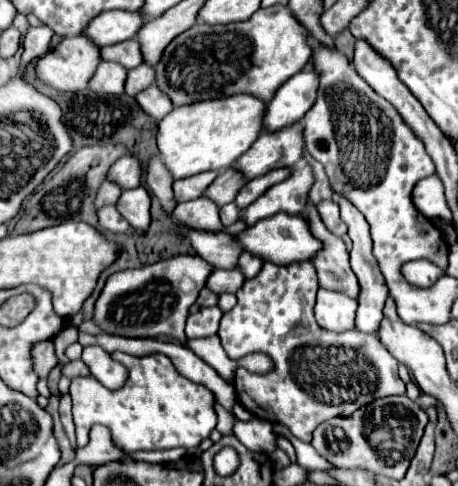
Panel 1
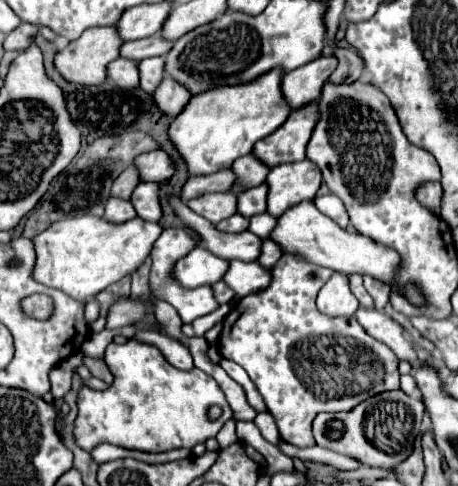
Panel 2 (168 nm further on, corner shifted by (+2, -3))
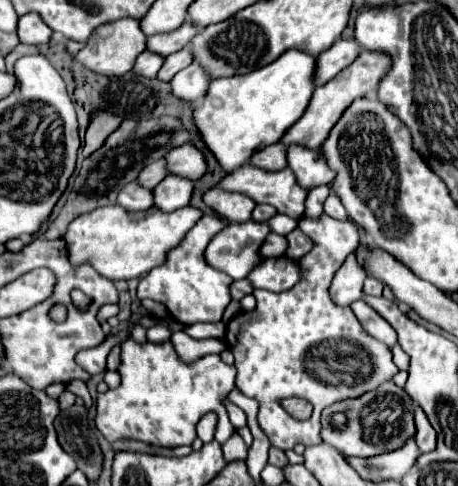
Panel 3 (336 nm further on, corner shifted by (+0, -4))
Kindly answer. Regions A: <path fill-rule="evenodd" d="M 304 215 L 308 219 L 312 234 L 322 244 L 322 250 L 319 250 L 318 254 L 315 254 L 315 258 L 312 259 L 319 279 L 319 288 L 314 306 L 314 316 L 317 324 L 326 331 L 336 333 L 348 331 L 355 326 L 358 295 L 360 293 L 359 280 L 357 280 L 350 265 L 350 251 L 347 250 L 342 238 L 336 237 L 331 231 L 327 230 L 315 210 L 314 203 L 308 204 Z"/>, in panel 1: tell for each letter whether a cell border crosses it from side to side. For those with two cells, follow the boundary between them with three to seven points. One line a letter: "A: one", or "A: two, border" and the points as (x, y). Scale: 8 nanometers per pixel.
A: two, border (319, 287), (340, 290), (357, 298)

